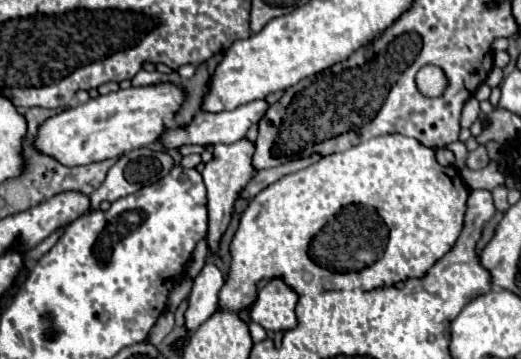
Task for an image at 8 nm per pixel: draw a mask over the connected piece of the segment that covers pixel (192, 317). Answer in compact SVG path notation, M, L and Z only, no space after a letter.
M207 264L201 274L195 278L191 294L189 294L189 308L185 312L185 330L195 332L213 312L219 310L219 288L223 286L225 278L223 272Z

